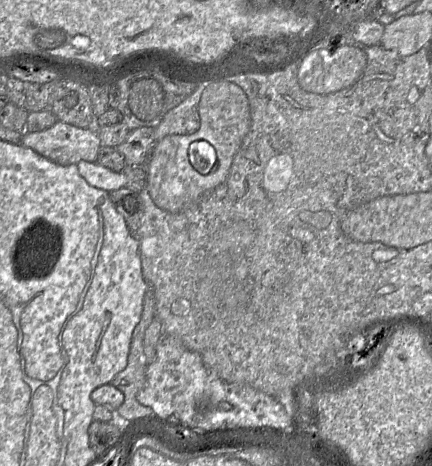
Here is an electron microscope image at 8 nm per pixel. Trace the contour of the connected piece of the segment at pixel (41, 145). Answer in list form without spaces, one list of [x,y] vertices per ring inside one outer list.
[[[58,120],[47,129],[21,133],[21,135],[21,145],[31,148],[59,165],[77,164],[81,160],[96,162],[97,154],[101,147],[101,140],[95,127],[79,128]]]

